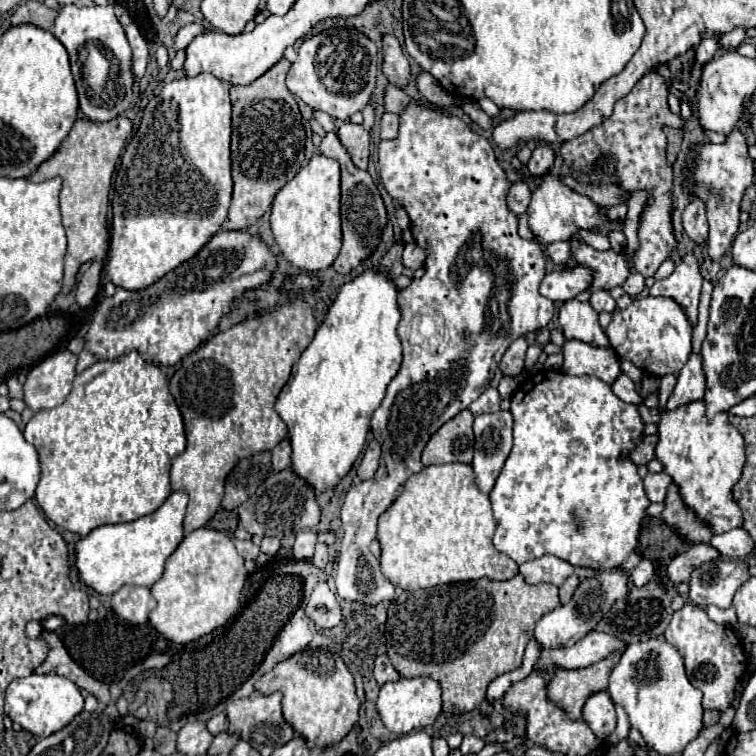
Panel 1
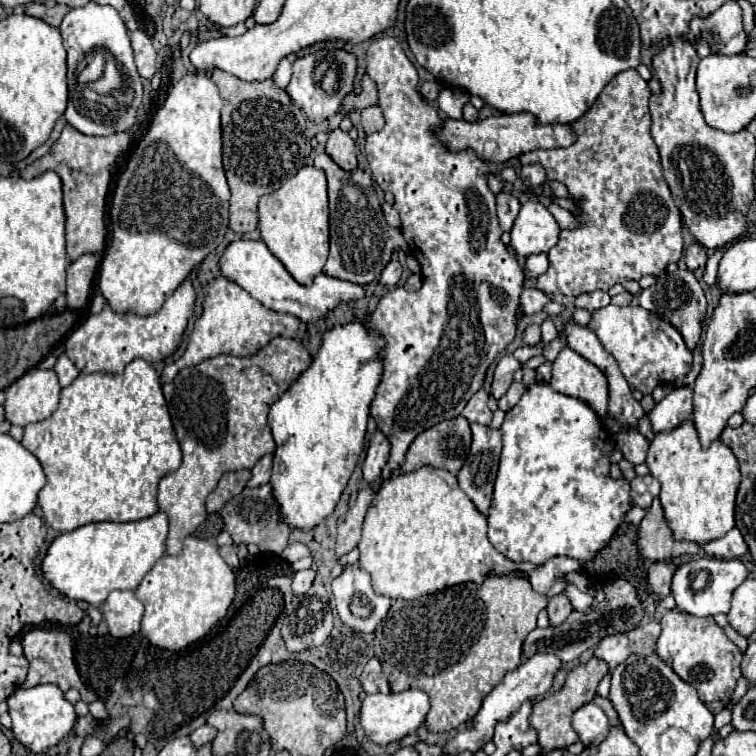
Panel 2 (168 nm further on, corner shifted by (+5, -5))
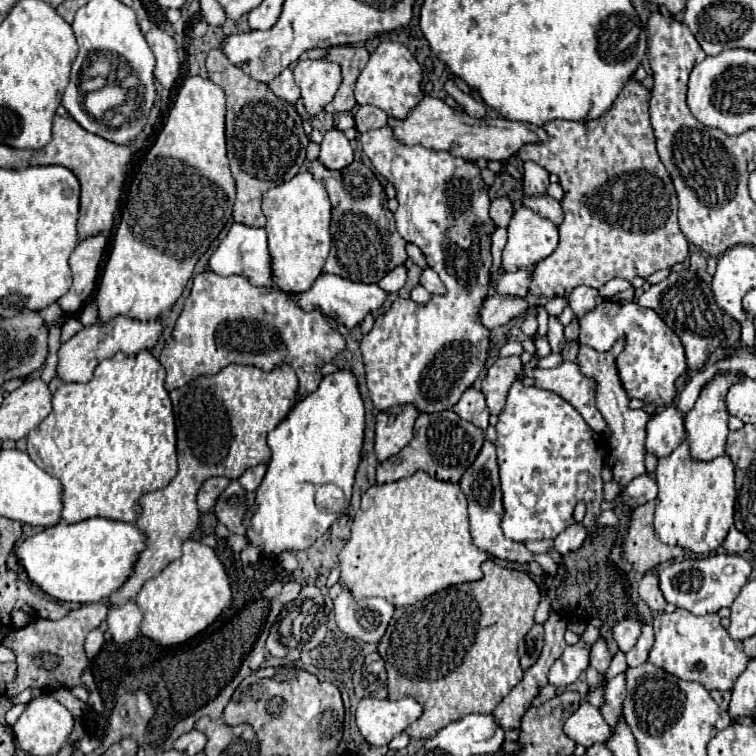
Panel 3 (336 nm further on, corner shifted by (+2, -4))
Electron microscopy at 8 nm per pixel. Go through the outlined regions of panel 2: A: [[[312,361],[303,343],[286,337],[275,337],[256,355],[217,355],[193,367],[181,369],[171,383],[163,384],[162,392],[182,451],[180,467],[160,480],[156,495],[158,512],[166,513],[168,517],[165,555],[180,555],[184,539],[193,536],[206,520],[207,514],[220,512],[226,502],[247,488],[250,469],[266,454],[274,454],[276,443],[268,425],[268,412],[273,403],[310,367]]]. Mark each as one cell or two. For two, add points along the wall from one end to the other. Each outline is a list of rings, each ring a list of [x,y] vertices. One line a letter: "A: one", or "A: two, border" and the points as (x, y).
A: two, border (249, 470), (247, 468), (229, 470), (220, 477), (204, 501), (204, 508), (207, 513)

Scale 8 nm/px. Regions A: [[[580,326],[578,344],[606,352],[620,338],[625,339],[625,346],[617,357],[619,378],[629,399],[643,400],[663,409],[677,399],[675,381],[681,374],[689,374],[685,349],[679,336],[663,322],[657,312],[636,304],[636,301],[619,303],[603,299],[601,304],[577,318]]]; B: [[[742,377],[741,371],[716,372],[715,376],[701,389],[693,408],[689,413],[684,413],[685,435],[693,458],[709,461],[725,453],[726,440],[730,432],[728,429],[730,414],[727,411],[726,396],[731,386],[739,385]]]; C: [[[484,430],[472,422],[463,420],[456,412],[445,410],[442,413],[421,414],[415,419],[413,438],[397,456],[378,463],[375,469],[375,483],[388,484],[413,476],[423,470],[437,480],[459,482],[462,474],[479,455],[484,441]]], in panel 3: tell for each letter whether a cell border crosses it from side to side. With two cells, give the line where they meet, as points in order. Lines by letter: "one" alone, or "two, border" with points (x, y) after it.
A: one
B: one
C: one

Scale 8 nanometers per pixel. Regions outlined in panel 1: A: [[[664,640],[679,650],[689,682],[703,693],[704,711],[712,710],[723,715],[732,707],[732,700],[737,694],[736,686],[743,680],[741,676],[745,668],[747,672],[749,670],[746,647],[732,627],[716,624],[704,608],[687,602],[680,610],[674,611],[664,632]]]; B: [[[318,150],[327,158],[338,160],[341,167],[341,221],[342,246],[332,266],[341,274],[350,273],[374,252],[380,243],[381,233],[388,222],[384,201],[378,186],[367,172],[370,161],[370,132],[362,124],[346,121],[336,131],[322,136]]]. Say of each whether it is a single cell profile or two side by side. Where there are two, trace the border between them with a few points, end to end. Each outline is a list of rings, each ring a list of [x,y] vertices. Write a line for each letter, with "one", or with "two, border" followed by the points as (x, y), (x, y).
A: one
B: two, border (336, 131), (338, 139), (353, 163), (358, 168), (366, 170)

